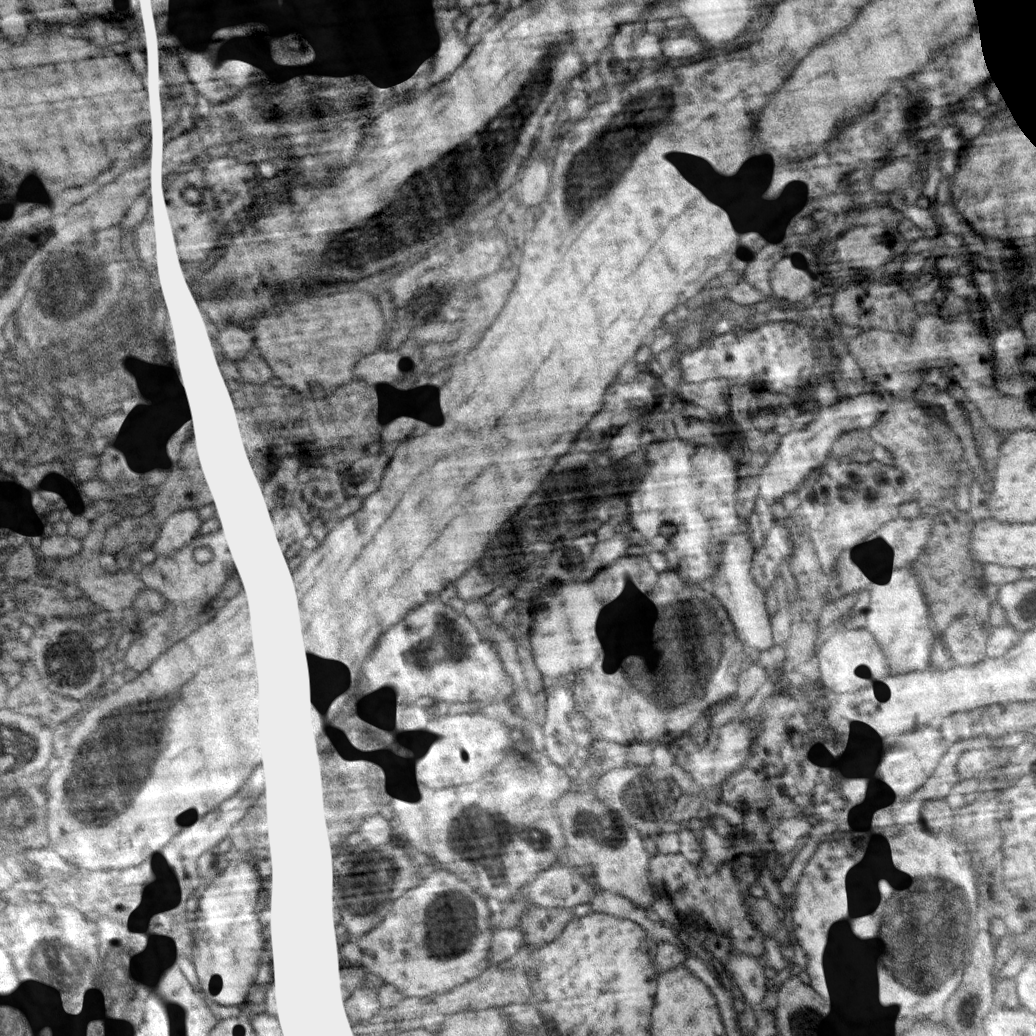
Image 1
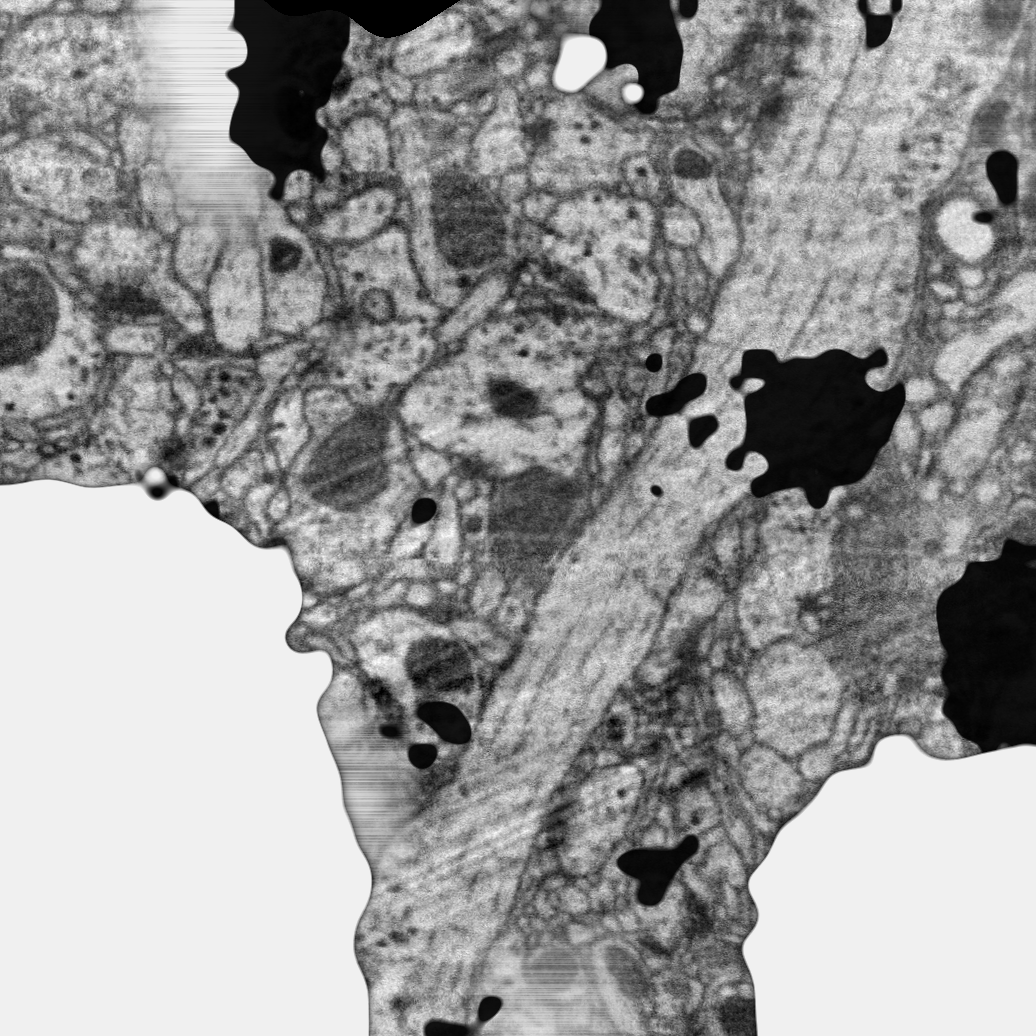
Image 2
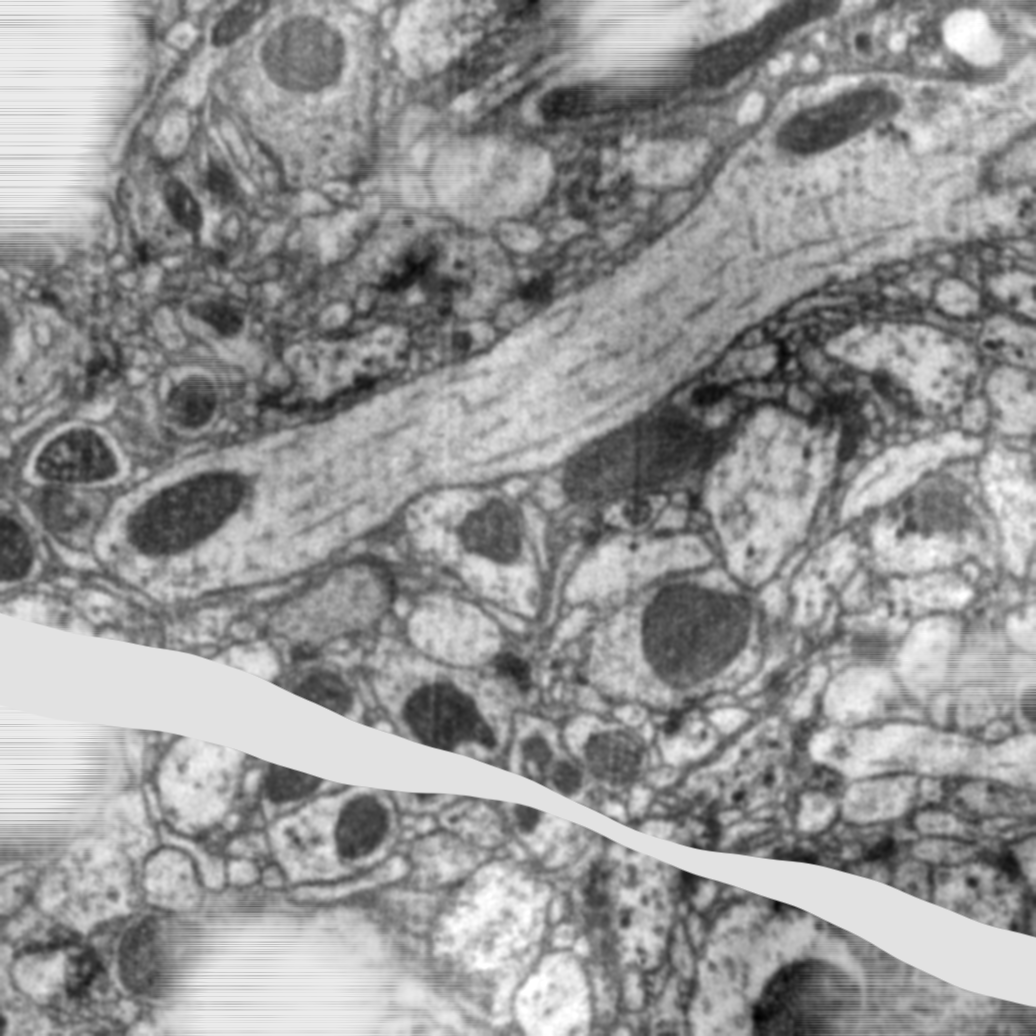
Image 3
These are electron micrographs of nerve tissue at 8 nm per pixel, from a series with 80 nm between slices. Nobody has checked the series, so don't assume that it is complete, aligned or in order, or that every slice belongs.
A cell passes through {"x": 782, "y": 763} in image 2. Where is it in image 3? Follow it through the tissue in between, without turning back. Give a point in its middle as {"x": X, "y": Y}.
{"x": 413, "y": 192}

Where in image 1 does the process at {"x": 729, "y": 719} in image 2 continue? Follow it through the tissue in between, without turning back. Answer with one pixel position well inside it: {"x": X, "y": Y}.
{"x": 382, "y": 367}

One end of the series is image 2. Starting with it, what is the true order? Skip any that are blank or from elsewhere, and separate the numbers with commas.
2, 3, 1

